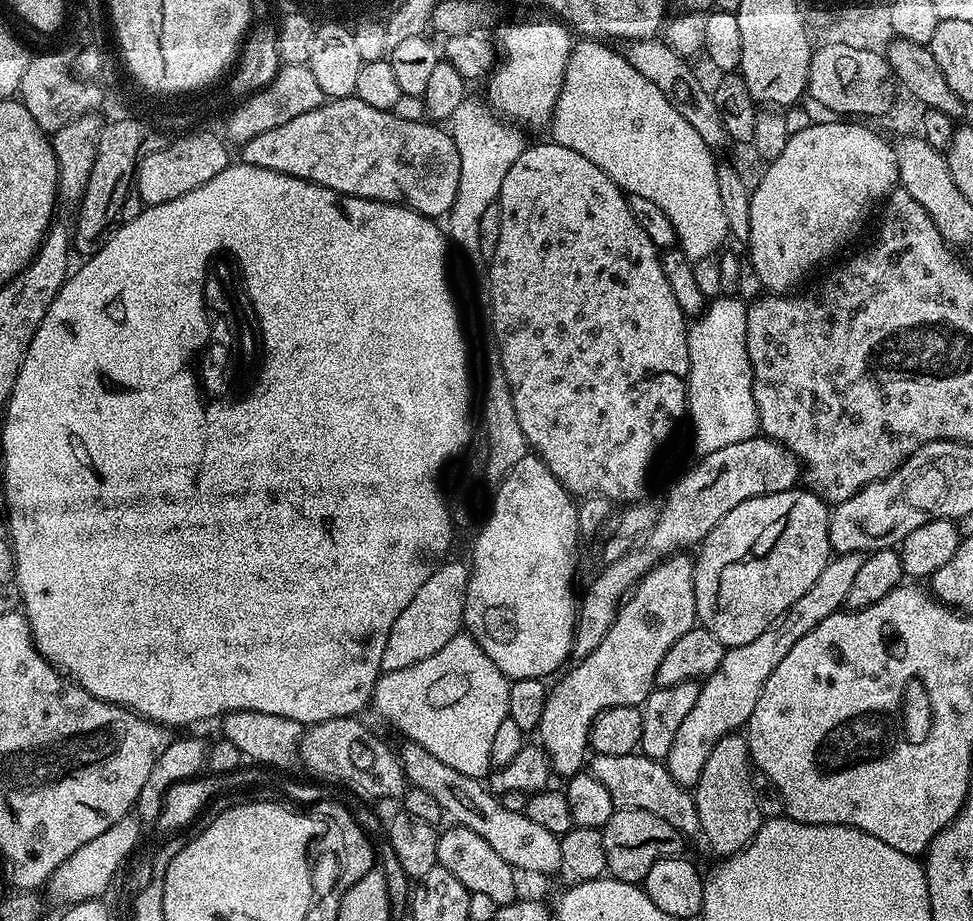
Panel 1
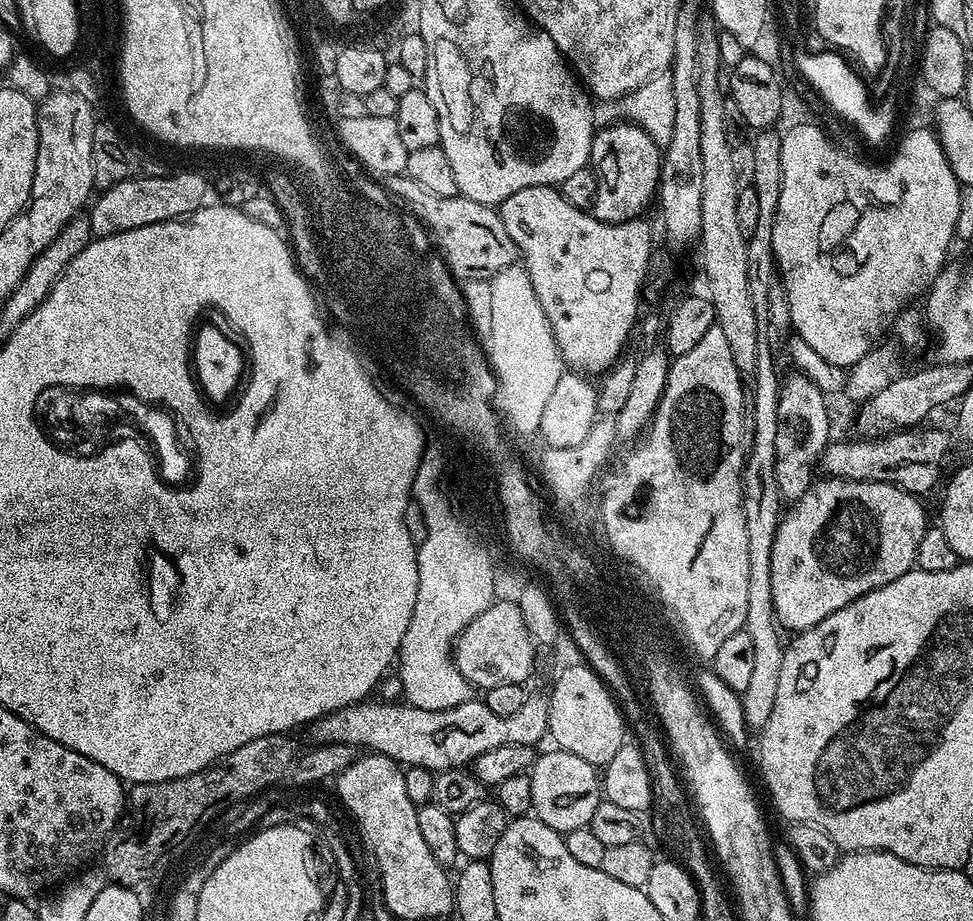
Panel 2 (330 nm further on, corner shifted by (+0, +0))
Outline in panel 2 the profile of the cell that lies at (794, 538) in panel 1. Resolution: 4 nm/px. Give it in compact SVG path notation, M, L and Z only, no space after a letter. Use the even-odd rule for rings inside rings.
M820 479L809 486L802 498L795 500L789 512L787 509L783 513L772 547L770 586L776 623L781 629L789 628L792 634L818 626L818 622L830 618L834 610L842 610L842 606L870 594L870 590L878 590L894 582L894 578L913 571L918 544L930 526L928 512L920 501L923 499L898 486L865 480Z

